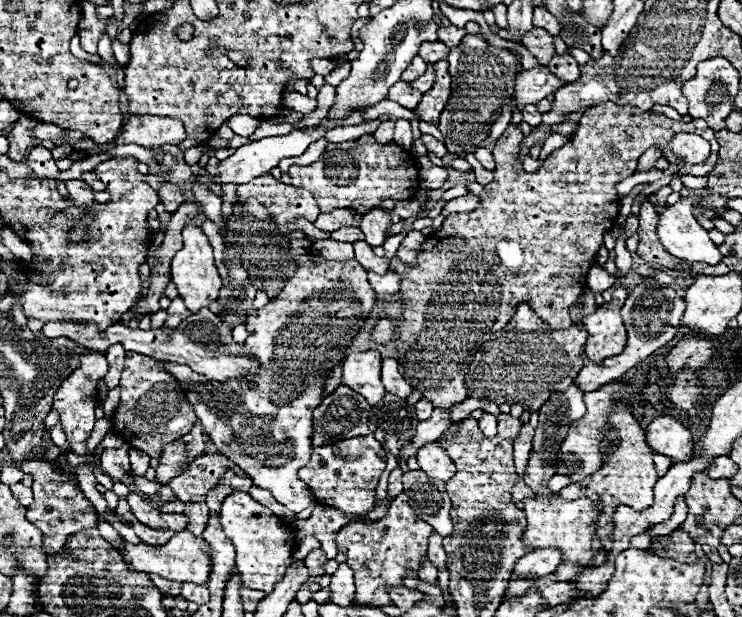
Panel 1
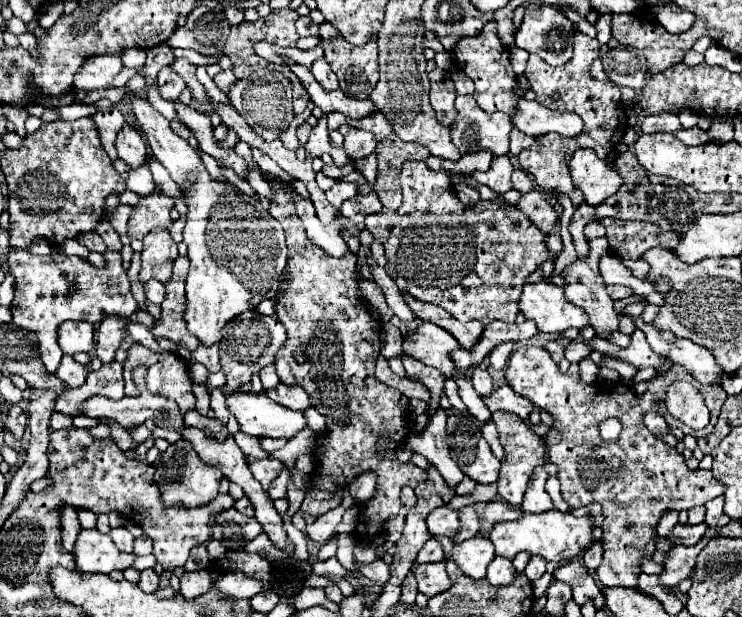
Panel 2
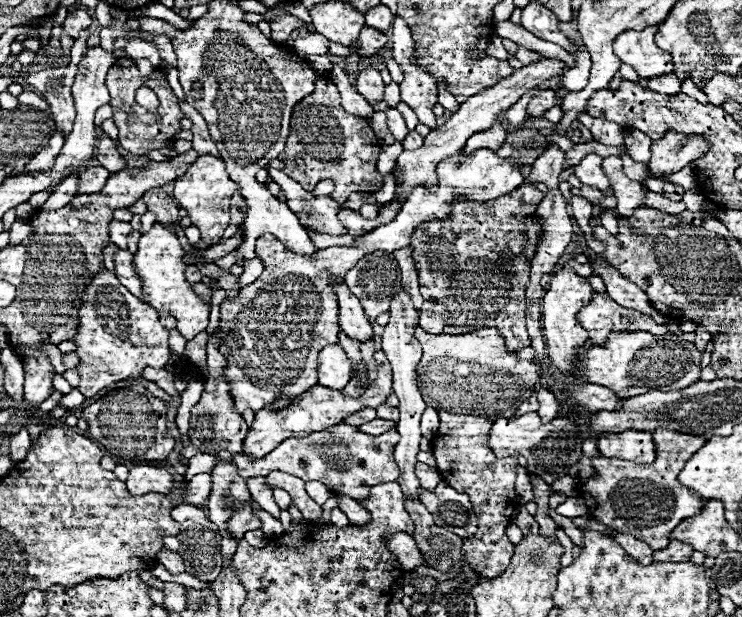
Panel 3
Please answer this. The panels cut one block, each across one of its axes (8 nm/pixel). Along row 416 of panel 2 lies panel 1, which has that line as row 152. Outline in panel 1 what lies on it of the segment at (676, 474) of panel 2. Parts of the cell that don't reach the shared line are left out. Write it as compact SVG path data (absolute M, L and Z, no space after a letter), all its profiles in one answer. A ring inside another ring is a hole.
M612 102L592 106L584 112L578 130L568 138L568 142L554 150L542 164L538 172L523 171L522 162L517 156L517 134L523 134L519 125L510 122L502 136L497 140L492 154L498 170L494 171L494 180L486 185L480 194L480 206L468 214L452 214L444 220L442 228L436 230L426 242L424 250L418 254L418 264L406 268L402 262L392 258L390 268L402 274L400 296L402 296L402 318L396 320L396 350L398 350L398 368L400 374L412 384L414 390L420 390L426 400L436 408L448 408L456 402L468 398L466 374L474 364L474 354L478 348L494 334L492 328L504 328L514 316L518 304L530 300L534 312L550 324L550 328L568 328L572 326L568 308L578 304L584 288L586 276L592 266L596 266L598 248L602 246L602 236L616 224L618 218L618 194L614 184L622 178L628 178L636 172L638 158L656 144L670 164L680 166L678 174L706 176L712 171L718 160L719 146L714 138L714 130L708 128L704 120L696 122L676 122L656 112L640 112L632 106L616 106ZM614 122L612 136L606 140L610 128L600 124ZM676 132L696 132L710 142L711 154L703 164L684 164L669 148L668 141ZM506 144L506 146L504 146ZM608 146L614 146L614 154L608 152ZM512 202L512 204L510 204ZM568 232L568 234L564 234ZM496 254L496 256L494 256ZM500 254L500 256L498 256ZM452 322L452 324L446 324Z

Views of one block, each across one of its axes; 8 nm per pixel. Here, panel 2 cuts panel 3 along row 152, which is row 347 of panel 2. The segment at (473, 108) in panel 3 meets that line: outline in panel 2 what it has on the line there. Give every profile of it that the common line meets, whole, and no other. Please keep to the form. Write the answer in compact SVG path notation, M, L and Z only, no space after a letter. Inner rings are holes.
M422 322L412 334L408 334L402 340L402 354L420 360L426 366L438 368L446 378L450 378L452 362L448 358L448 350L456 346L456 338L448 334L444 328L432 322Z

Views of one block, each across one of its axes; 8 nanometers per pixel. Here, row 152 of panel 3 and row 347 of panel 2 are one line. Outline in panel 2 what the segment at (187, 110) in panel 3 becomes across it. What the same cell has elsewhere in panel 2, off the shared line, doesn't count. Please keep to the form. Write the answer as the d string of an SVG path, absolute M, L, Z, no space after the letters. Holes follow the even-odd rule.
M198 346L196 352L192 352L192 362L200 362L208 368L208 372L218 372L220 370L220 354L218 346Z

